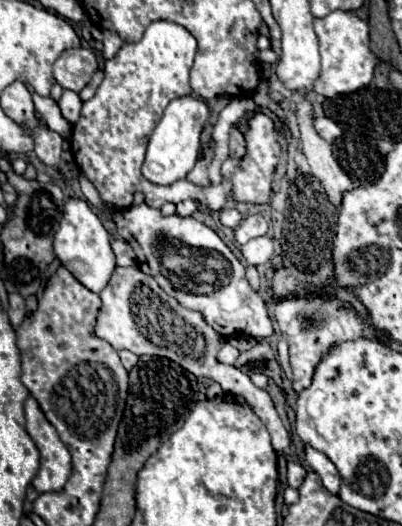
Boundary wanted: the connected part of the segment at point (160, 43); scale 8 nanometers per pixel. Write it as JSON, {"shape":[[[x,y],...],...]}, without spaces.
{"shape":[[[153,21],[147,29],[141,41],[135,43],[125,43],[119,53],[113,59],[107,59],[103,65],[103,81],[97,87],[93,99],[83,103],[81,109],[81,117],[75,123],[75,127],[71,129],[71,151],[73,151],[73,159],[75,165],[81,169],[81,173],[95,185],[95,189],[99,191],[101,199],[107,203],[113,203],[121,209],[129,207],[133,201],[133,193],[135,191],[143,191],[145,193],[145,203],[149,207],[159,209],[165,203],[179,203],[185,199],[201,199],[205,201],[211,209],[221,209],[227,199],[231,199],[233,195],[233,175],[239,169],[241,159],[239,157],[227,157],[227,161],[223,163],[223,179],[219,185],[213,187],[195,187],[189,185],[189,181],[175,181],[173,187],[161,187],[161,185],[153,185],[149,181],[145,181],[145,177],[141,175],[141,165],[143,165],[143,157],[145,157],[145,149],[147,149],[147,141],[149,141],[149,133],[155,129],[157,121],[163,115],[163,109],[169,105],[169,101],[173,101],[173,97],[191,93],[189,87],[189,71],[193,65],[193,57],[197,53],[197,39],[181,25],[171,23],[171,21]]]}

